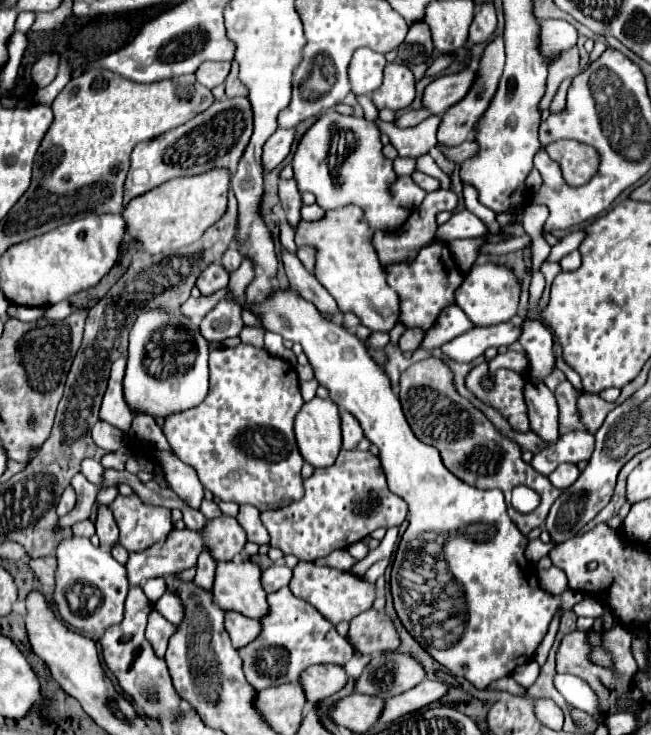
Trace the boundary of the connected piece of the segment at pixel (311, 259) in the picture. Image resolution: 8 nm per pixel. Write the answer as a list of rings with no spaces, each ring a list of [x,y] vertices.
[[[301,246],[301,248],[297,250],[297,254],[299,254],[301,262],[305,264],[305,268],[307,268],[309,272],[313,272],[313,266],[315,266],[315,250],[311,250],[311,248],[307,248],[307,246]]]

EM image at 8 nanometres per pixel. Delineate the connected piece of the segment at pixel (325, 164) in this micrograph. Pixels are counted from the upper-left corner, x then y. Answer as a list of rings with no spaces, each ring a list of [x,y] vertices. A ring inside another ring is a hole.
[[[335,110],[323,112],[317,122],[301,136],[293,170],[301,192],[317,196],[317,204],[323,210],[337,210],[345,204],[355,204],[365,212],[367,222],[373,228],[387,230],[397,228],[407,220],[407,210],[397,206],[389,194],[391,182],[397,178],[393,162],[381,154],[381,132],[373,122],[355,116],[343,116]]]

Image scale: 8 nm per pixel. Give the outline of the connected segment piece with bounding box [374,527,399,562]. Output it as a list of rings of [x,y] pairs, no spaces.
[[[398,527],[389,528],[375,550],[375,562],[382,558],[390,558],[395,551],[399,539]]]

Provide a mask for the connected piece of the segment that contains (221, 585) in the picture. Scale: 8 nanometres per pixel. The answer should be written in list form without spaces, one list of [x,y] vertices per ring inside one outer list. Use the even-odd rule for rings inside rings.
[[[217,562],[211,594],[223,610],[235,610],[259,620],[267,614],[265,590],[259,582],[261,568],[253,562]]]

